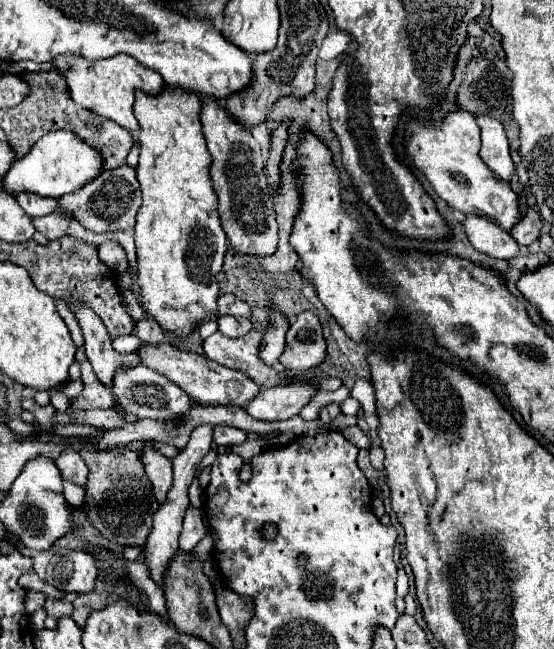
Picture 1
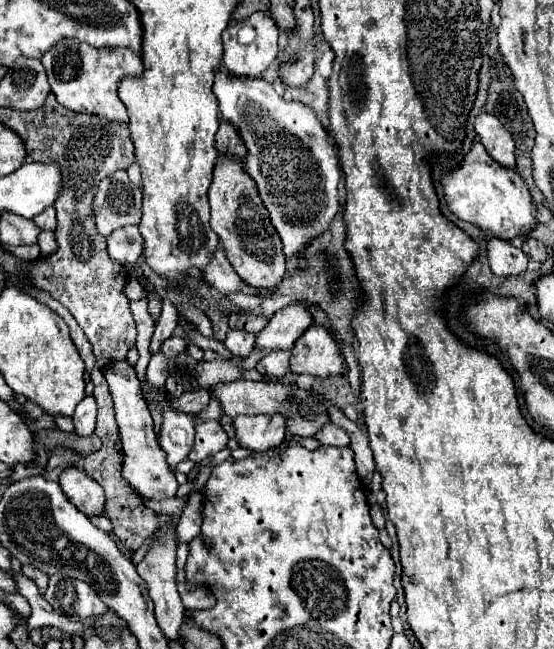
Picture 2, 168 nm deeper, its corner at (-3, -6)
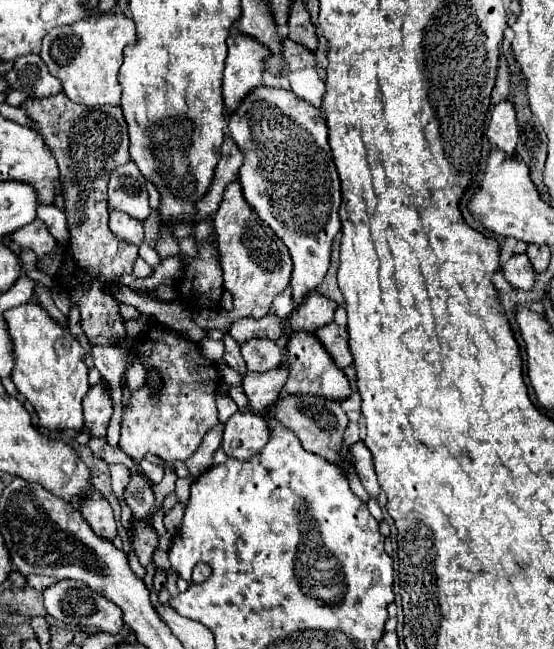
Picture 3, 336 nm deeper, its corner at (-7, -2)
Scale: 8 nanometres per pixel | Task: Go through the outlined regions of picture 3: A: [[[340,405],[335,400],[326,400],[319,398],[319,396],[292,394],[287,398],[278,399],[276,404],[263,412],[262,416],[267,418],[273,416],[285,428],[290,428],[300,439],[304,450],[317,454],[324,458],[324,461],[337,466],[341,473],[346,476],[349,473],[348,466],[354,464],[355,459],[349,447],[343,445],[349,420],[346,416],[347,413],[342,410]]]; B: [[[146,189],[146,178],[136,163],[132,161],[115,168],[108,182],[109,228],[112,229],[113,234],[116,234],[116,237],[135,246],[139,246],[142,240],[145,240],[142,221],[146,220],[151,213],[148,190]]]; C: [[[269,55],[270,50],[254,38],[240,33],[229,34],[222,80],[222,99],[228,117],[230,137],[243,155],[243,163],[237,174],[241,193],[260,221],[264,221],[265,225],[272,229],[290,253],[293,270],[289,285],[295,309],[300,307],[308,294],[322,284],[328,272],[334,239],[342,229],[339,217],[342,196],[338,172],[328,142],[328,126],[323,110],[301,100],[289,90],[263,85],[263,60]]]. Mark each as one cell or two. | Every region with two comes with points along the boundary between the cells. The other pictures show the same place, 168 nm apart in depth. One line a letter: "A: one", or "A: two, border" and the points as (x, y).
A: one
B: two, border (109, 209), (119, 209), (141, 221)
C: two, border (263, 85), (256, 86), (240, 102), (237, 110), (228, 118)

